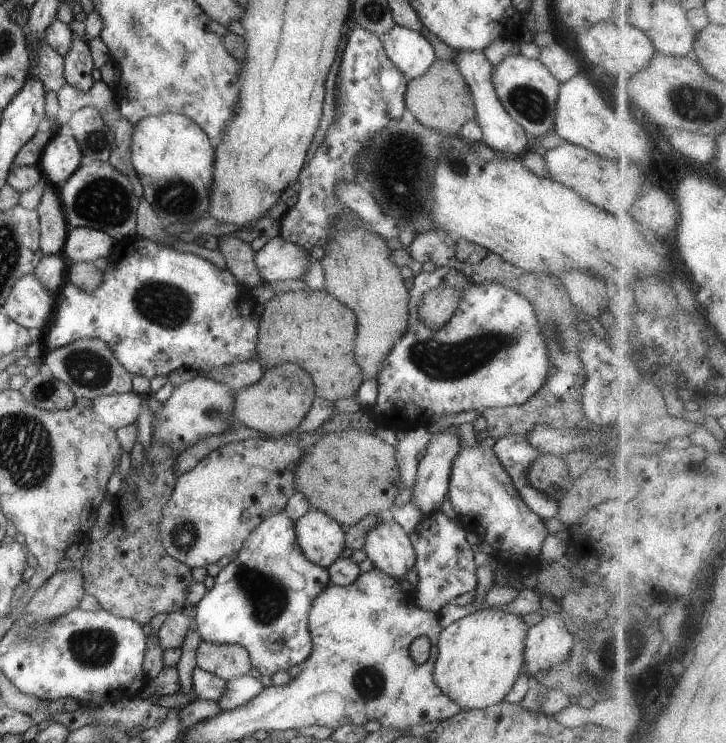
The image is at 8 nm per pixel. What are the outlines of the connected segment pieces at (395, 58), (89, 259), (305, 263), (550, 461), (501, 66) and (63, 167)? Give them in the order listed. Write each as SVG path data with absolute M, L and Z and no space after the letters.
M395 24L386 34L378 35L390 62L408 80L422 76L437 59L431 42L416 30Z
M70 228L63 246L63 256L71 263L93 263L98 258L107 259L116 244L115 238L98 229Z
M278 235L254 253L254 262L262 280L269 284L304 280L304 274L310 270L310 264L314 264L315 260L310 255L310 251Z
M548 453L539 455L530 464L526 480L536 490L546 493L556 501L562 500L568 494L568 490L572 488L574 482L562 457Z
M521 53L505 56L492 68L494 68L492 74L494 90L512 120L517 122L530 138L545 137L548 132L550 133L554 128L556 100L560 88L560 82L553 74L538 59L528 58Z
M64 130L44 147L38 169L47 182L59 188L78 170L80 158L81 146L74 136Z

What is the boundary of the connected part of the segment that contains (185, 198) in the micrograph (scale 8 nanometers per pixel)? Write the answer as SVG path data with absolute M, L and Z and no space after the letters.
M161 114L142 118L132 132L132 166L142 182L144 198L156 211L160 222L167 227L171 224L191 225L208 216L208 194L212 184L212 164L214 164L214 146L210 138L198 128L194 120L179 114Z

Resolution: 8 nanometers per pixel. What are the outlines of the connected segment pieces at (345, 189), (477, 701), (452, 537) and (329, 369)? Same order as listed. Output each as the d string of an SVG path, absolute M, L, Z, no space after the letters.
M357 181L340 182L336 188L336 194L350 210L362 216L366 224L373 227L384 218L376 200Z
M498 607L476 610L440 632L434 680L440 690L464 710L483 709L504 701L520 678L527 630L524 617Z
M440 510L436 514L423 516L409 534L416 554L415 567L418 574L415 593L409 598L412 602L416 602L420 610L439 616L440 610L446 604L451 603L454 598L476 589L477 568L471 545L466 540L466 533L467 531L458 522L457 517L451 520Z
M300 289L296 291L288 291L286 294L284 292L278 292L273 298L270 298L268 302L263 304L264 310L260 315L259 322L259 335L258 335L258 358L257 361L260 363L260 366L263 370L270 370L275 366L278 366L280 363L297 363L312 377L313 383L315 384L315 395L324 398L324 400L332 400L336 402L337 400L350 398L350 396L356 396L357 391L360 388L360 385L364 381L364 374L358 360L354 354L354 341L357 333L357 318L356 314L352 312L351 308L348 308L344 303L338 302L333 296L330 296L330 293L326 290L324 291L312 291L309 289Z

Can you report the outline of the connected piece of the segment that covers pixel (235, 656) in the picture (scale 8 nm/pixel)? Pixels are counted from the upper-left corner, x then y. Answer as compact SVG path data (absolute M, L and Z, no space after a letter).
M202 640L196 651L196 664L228 682L248 675L252 669L249 652L236 644L212 644Z

